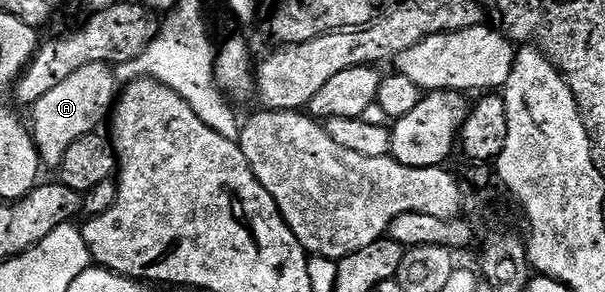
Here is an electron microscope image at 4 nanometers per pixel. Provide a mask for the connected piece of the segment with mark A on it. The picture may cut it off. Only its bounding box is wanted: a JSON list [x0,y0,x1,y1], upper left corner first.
[32,63,120,169]

